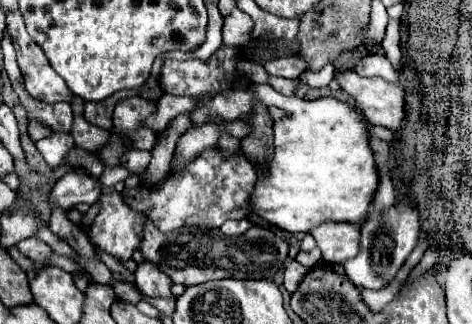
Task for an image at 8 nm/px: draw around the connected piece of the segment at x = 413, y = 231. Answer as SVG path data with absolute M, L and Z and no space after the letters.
M396 203L386 213L370 213L368 219L362 223L362 241L360 241L360 253L354 259L348 259L344 263L346 277L360 287L366 289L382 289L386 287L398 273L398 269L404 265L408 255L418 243L420 235L420 221L418 211L406 203Z

